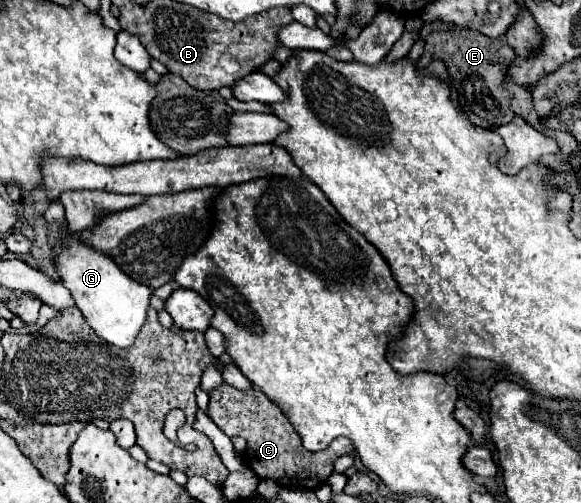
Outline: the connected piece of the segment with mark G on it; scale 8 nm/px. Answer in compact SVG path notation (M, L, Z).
M70 246L66 254L58 254L56 270L62 282L66 282L66 288L70 288L70 292L74 294L76 306L88 318L86 322L102 340L118 348L134 346L148 316L152 296L150 288L134 282L132 278L122 274L118 266L110 262L110 258L102 258L102 254L86 250L86 246Z

